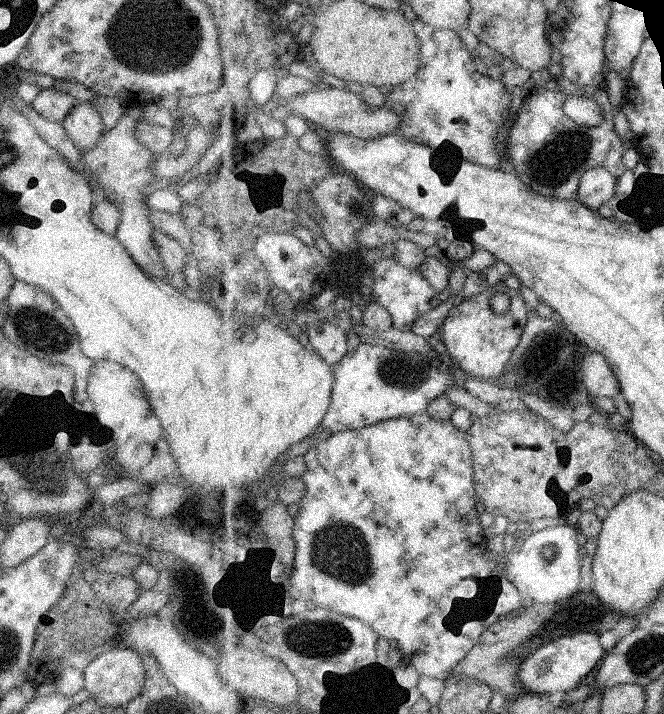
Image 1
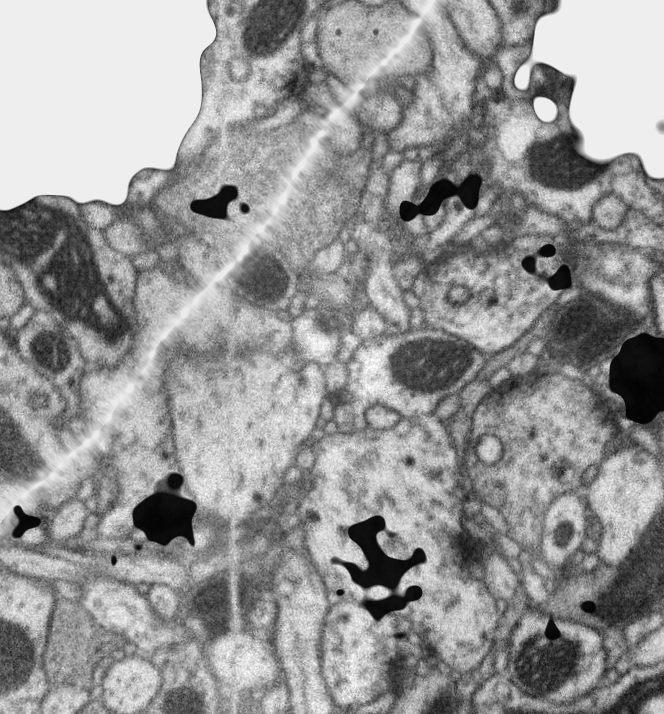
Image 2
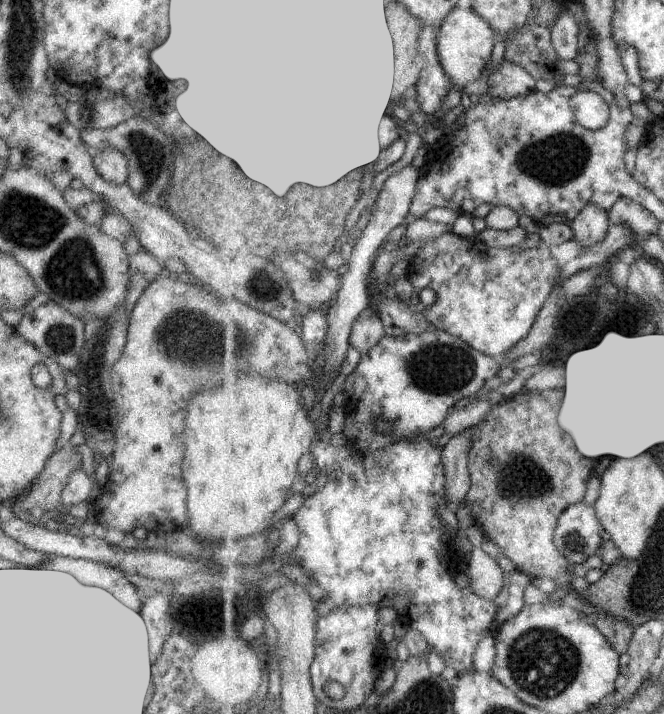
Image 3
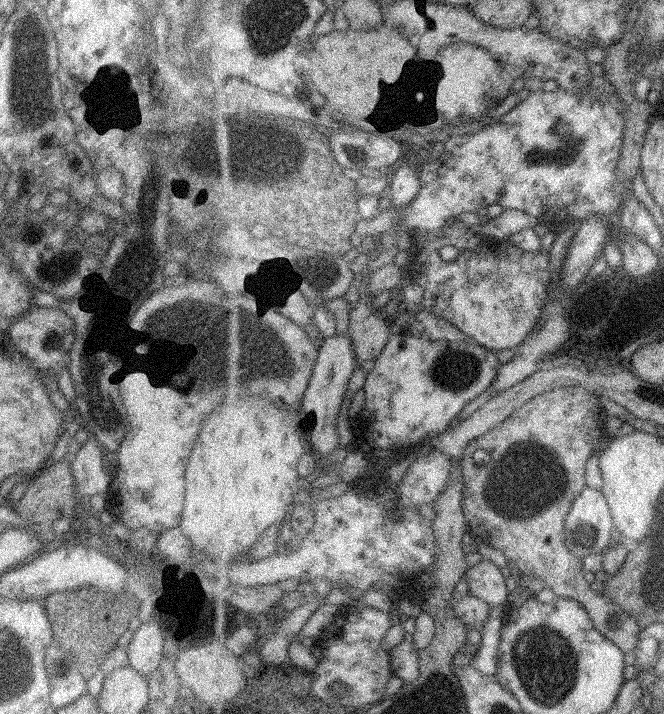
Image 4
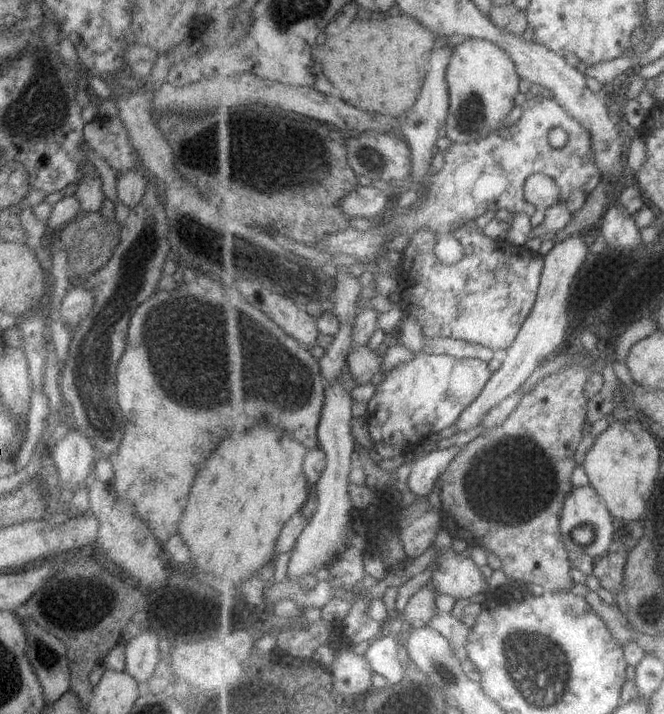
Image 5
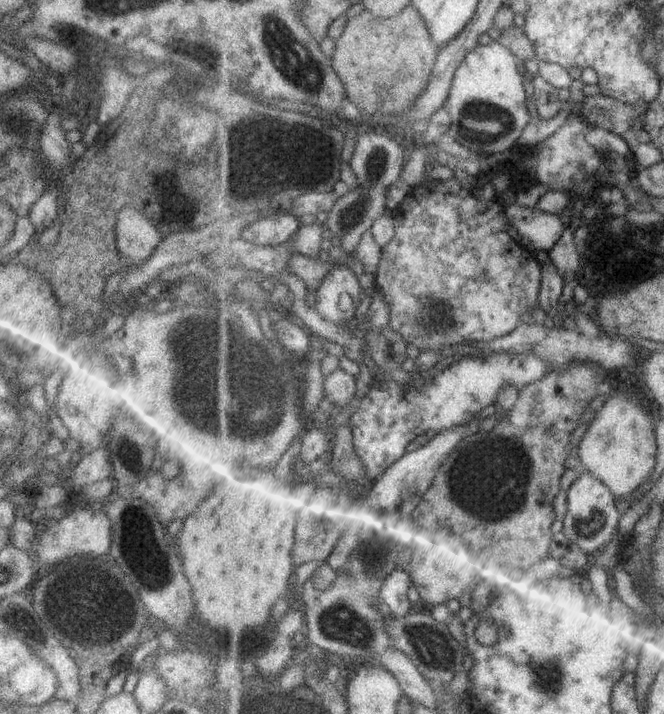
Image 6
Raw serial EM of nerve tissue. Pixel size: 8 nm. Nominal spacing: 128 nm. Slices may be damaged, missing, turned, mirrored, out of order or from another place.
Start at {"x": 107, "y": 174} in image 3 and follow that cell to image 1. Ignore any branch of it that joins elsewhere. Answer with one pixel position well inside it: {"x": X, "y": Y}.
{"x": 84, "y": 125}

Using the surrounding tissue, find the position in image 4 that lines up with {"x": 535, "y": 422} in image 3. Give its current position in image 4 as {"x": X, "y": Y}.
{"x": 537, "y": 417}

